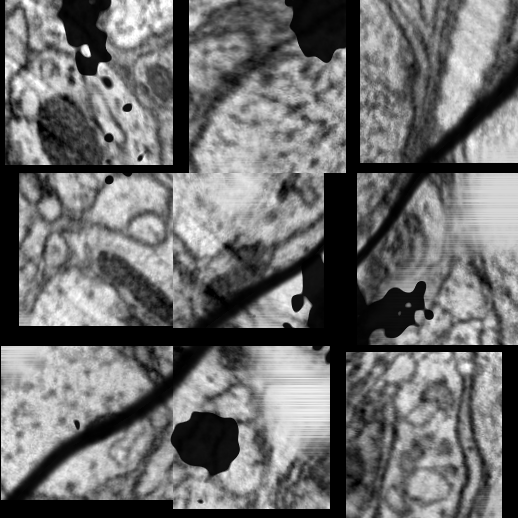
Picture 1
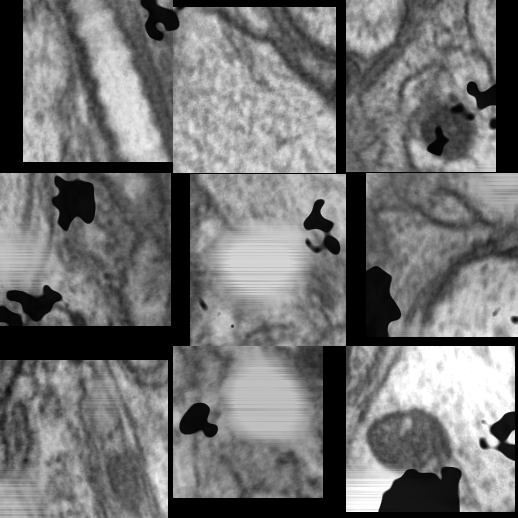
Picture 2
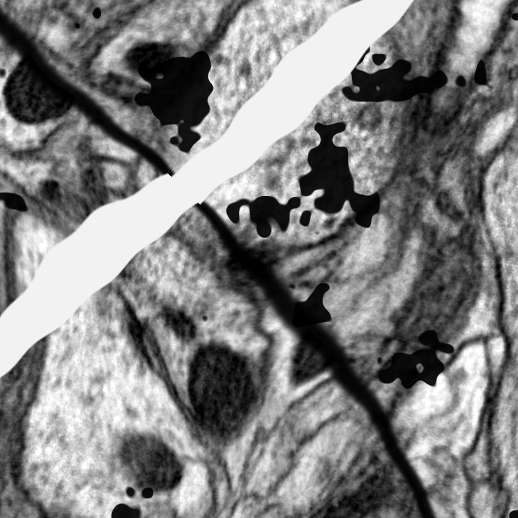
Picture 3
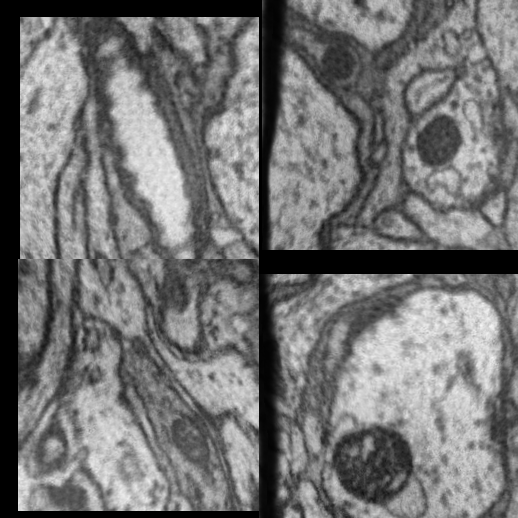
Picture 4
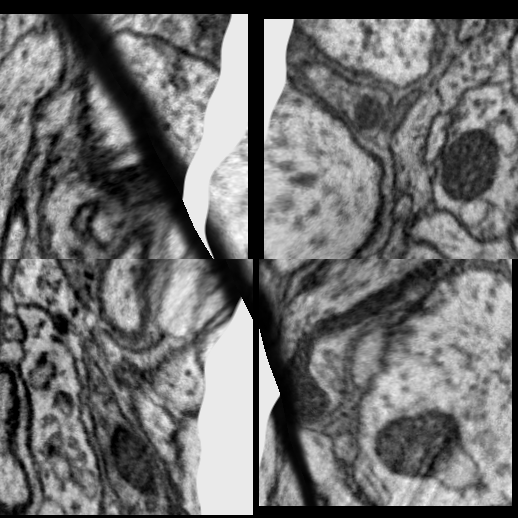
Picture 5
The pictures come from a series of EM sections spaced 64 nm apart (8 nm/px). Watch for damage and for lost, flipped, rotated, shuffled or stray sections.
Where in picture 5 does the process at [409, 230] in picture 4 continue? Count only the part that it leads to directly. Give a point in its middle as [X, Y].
[420, 258]

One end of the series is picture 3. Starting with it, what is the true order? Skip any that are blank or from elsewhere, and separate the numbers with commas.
3, 1, 5, 2, 4

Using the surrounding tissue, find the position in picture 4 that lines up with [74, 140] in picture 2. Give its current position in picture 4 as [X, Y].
[79, 152]

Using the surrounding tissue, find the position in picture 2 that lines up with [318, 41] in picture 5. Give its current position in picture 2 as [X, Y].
[305, 23]

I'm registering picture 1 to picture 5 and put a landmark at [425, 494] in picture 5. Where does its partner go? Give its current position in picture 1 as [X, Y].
[75, 463]

